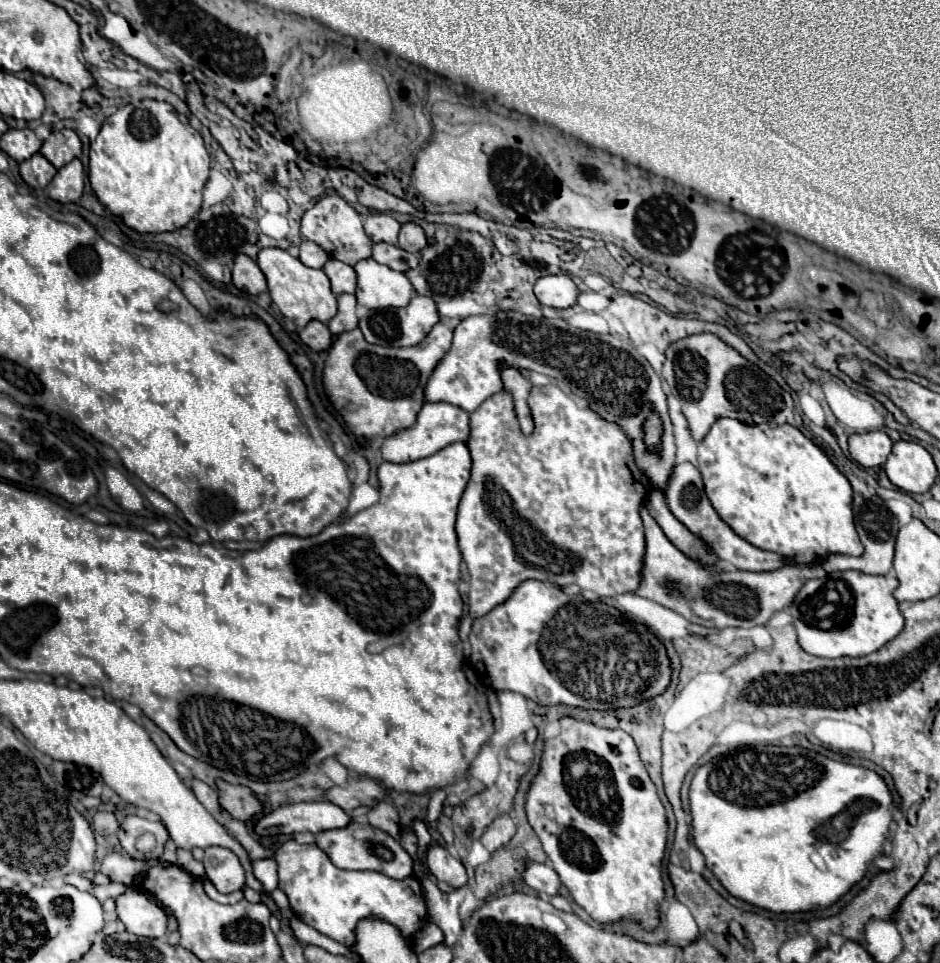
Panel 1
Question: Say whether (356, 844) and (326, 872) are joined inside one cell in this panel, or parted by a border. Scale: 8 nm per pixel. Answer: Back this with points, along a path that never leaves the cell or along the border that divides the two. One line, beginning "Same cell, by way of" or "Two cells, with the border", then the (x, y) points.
Two cells, with the border (313, 840), (328, 855), (330, 861), (340, 869), (379, 871), (394, 879), (405, 879), (413, 874)

